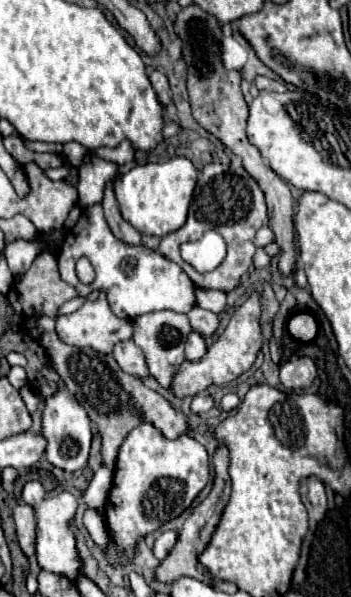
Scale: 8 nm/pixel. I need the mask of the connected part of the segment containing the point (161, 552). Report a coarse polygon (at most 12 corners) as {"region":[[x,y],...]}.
{"region":[[166,530],[152,546],[158,560],[172,550],[178,534]]}

